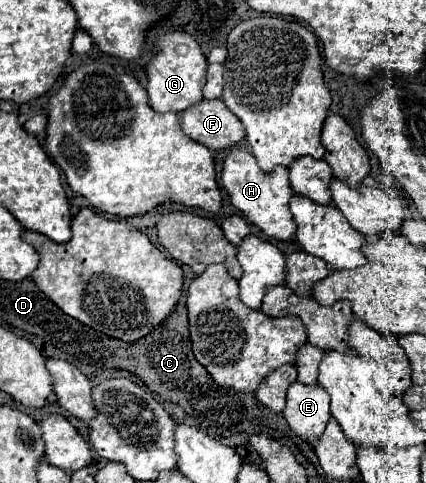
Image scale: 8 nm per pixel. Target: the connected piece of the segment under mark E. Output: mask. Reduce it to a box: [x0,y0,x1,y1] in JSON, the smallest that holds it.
[283,381,331,443]

